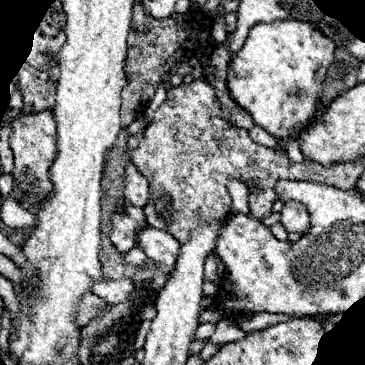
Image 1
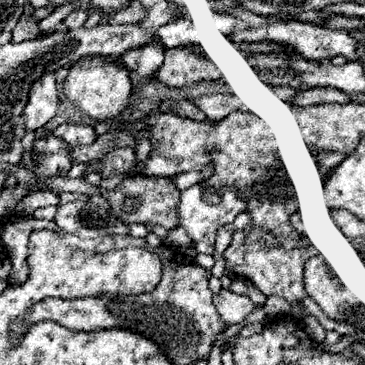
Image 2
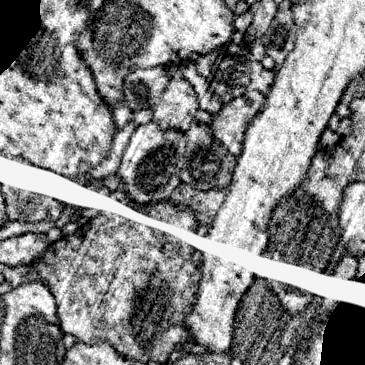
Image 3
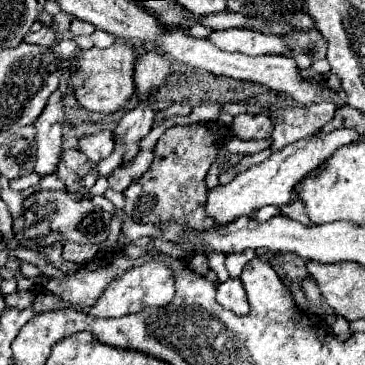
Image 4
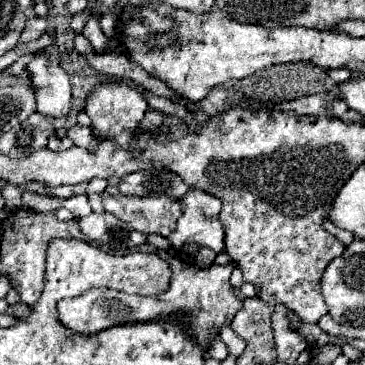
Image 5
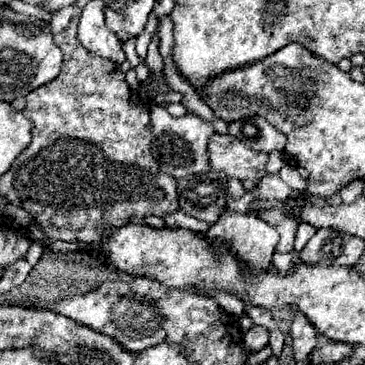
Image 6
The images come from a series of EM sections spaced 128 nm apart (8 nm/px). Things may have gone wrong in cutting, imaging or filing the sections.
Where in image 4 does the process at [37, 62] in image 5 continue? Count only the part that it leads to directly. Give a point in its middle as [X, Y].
[50, 124]

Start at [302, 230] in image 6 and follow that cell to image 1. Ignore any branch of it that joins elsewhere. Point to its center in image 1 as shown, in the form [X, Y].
[136, 257]

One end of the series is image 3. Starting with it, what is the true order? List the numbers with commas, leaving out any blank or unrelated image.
3, 6, 5, 2, 4, 1

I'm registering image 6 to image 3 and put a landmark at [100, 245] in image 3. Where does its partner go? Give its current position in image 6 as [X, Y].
[111, 114]

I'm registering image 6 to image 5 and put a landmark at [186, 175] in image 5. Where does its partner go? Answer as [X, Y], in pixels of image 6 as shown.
[178, 190]

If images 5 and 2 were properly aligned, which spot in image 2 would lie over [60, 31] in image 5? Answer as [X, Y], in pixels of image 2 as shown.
[50, 23]

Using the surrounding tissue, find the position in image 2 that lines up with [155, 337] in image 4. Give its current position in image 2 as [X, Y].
[138, 331]

